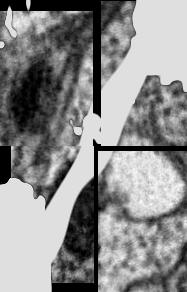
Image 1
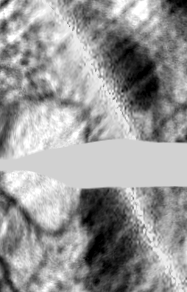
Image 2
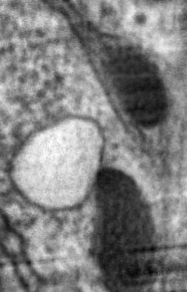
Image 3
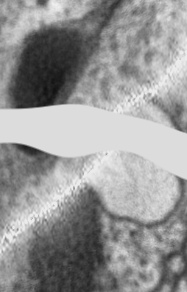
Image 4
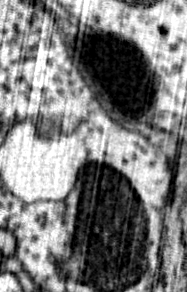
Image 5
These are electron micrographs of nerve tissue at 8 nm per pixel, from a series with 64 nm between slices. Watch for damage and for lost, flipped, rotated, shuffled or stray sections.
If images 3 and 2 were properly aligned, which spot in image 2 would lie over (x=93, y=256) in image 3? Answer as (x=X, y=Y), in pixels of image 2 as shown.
(x=79, y=282)

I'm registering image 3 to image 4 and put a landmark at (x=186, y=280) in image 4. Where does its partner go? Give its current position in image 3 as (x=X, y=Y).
(x=5, y=262)

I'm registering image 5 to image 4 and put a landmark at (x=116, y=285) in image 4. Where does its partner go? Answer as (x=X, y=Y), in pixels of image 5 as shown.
(x=62, y=269)

